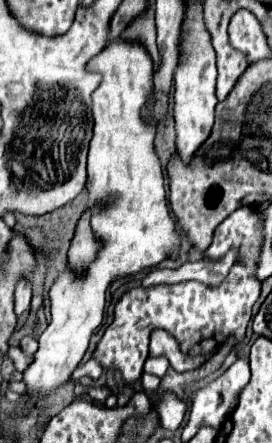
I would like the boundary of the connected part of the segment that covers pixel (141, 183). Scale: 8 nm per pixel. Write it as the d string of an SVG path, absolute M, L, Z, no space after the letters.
M122 40L112 42L98 56L94 56L88 62L88 70L102 74L102 84L92 94L94 136L92 136L90 152L88 152L88 180L86 180L86 190L90 194L86 208L94 210L90 216L90 226L100 242L100 250L98 250L96 258L92 260L92 264L82 274L76 274L70 268L66 268L52 282L50 292L48 292L52 322L48 324L44 334L38 338L40 348L34 356L34 362L24 372L24 384L28 386L28 394L34 394L38 390L52 392L64 380L70 378L74 368L80 364L84 352L88 350L94 330L102 324L106 290L114 280L154 268L164 258L176 260L178 252L180 252L180 234L178 234L176 224L168 210L166 192L164 192L164 176L162 176L160 160L154 152L156 128L152 124L148 124L142 116L142 110L148 104L152 106L152 60L150 60L146 48L140 44L128 44Z

